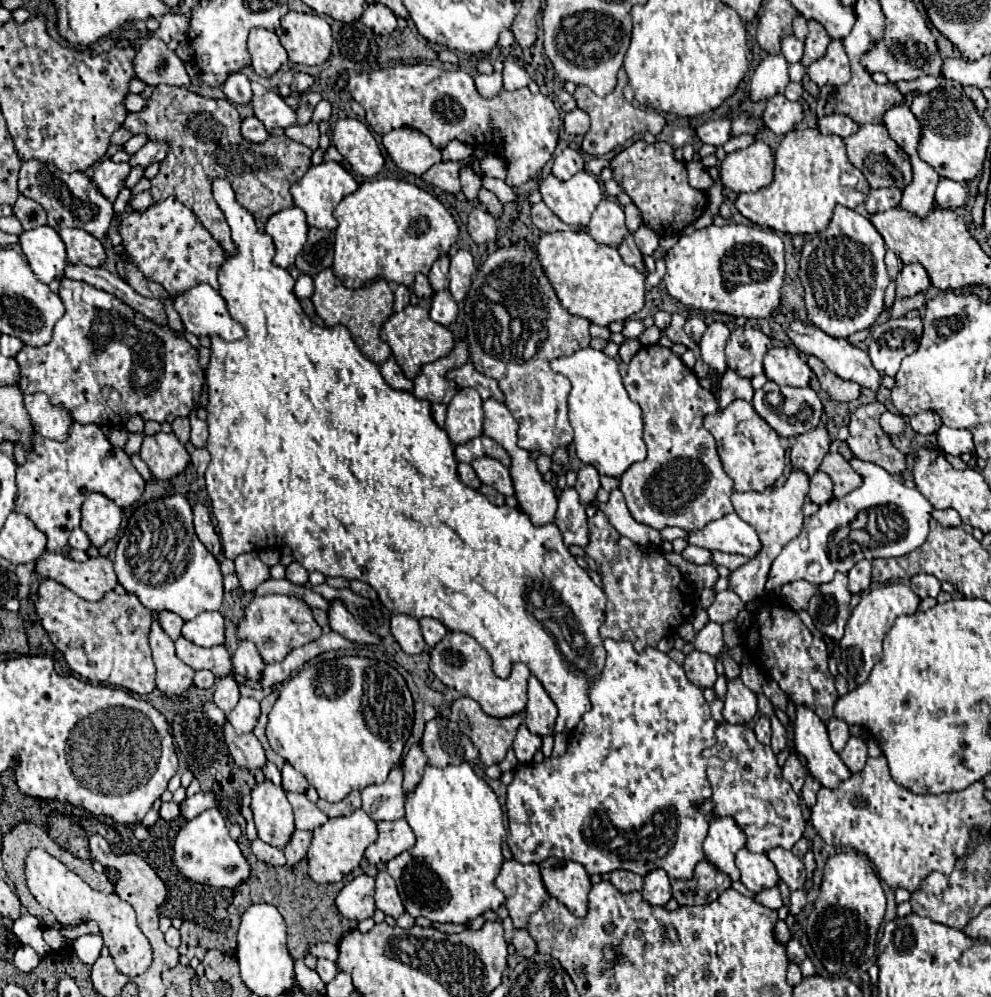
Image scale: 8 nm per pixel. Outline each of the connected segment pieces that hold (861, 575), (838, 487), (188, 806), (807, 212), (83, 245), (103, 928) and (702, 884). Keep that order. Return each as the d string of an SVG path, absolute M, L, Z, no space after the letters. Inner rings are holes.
M860 560L852 566L852 570L848 572L848 590L852 594L860 594L870 588L870 568L872 568L870 560Z
M838 452L826 454L820 464L820 470L826 472L834 482L834 498L842 498L862 484L862 476L854 472L850 462L844 460Z
M194 794L190 798L186 798L182 804L180 804L180 814L184 818L194 818L198 816L198 812L204 812L206 808L212 808L212 806L218 806L218 800L214 800L216 794Z
M798 128L788 132L776 150L774 182L754 194L740 194L734 204L742 216L764 228L784 234L818 234L830 224L836 204L856 210L868 194L870 184L848 160L844 138L822 134L818 128Z
M62 228L60 238L66 244L68 260L72 264L84 264L84 266L102 266L106 260L106 250L98 238L92 234L78 230L78 228Z
M34 848L26 858L26 880L34 898L46 906L62 926L76 926L84 918L94 920L100 926L100 936L110 950L118 972L134 978L146 972L152 964L152 946L136 924L134 908L120 900L116 894L102 894L92 890L78 874L68 870L60 860L52 858L46 850Z
M702 860L692 880L674 880L672 882L672 896L682 906L702 906L714 902L726 888L730 888L730 876L718 872L710 866L710 862Z

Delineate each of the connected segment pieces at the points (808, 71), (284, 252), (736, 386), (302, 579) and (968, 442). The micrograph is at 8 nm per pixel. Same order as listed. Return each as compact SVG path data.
M842 40L830 42L824 58L820 58L816 64L810 64L810 66L792 64L790 66L790 78L802 80L804 76L810 76L810 80L816 82L820 88L826 84L842 86L850 82L850 60L846 56Z
M284 208L276 214L272 214L266 222L266 234L272 236L276 246L274 264L280 268L288 268L294 264L296 254L302 250L302 244L306 242L306 214L298 208Z
M726 370L722 380L720 380L720 400L718 400L718 406L726 408L726 404L730 404L736 398L744 398L746 402L750 402L752 394L754 394L754 390L752 390L748 378L742 378L736 372Z
M292 562L290 566L286 566L286 578L290 582L294 582L294 584L302 584L304 586L308 582L308 572L306 572L306 568L302 564Z
M942 426L938 430L938 448L944 450L946 454L954 454L954 456L960 456L964 452L974 454L972 432L970 430L964 430L964 428Z

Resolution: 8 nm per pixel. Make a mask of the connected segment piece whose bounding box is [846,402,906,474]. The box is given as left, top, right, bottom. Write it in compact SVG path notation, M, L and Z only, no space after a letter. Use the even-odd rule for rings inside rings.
M882 402L858 406L850 416L850 436L846 442L856 458L874 462L890 474L902 474L906 470L906 456L892 446L878 424L884 410Z

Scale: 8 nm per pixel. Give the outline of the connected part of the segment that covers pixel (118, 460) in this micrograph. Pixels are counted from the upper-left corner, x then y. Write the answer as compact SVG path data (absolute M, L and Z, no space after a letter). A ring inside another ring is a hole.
M98 424L70 426L68 438L56 442L34 432L32 446L26 450L26 462L16 466L20 496L14 512L28 516L38 530L48 538L48 552L64 552L70 532L80 526L80 506L90 492L106 494L120 508L132 506L144 492L144 478L132 466L122 448L114 448Z

